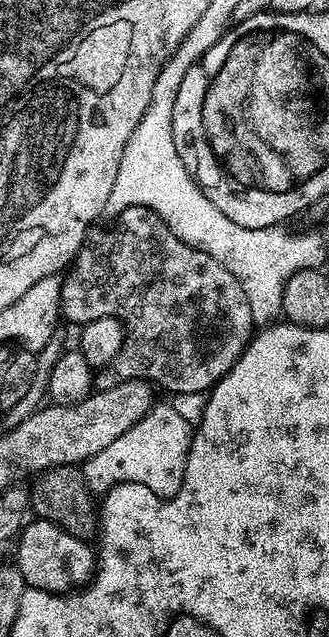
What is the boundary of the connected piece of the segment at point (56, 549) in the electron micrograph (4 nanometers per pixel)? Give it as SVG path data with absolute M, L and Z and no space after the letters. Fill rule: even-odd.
M36 518L33 521L29 521L21 531L22 544L18 548L16 562L27 587L50 593L69 593L87 585L95 577L98 568L98 558L95 551L93 554L91 545L45 518Z

